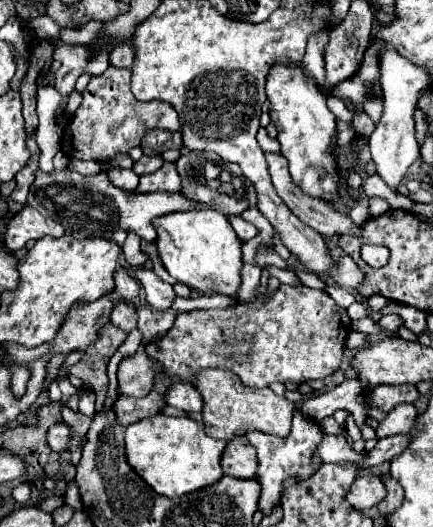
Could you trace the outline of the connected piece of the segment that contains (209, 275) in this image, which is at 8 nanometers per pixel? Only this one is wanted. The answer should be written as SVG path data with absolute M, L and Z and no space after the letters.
M189 210L157 218L157 250L167 272L181 284L203 294L223 294L235 298L241 286L243 240L237 236L227 216L217 210Z

